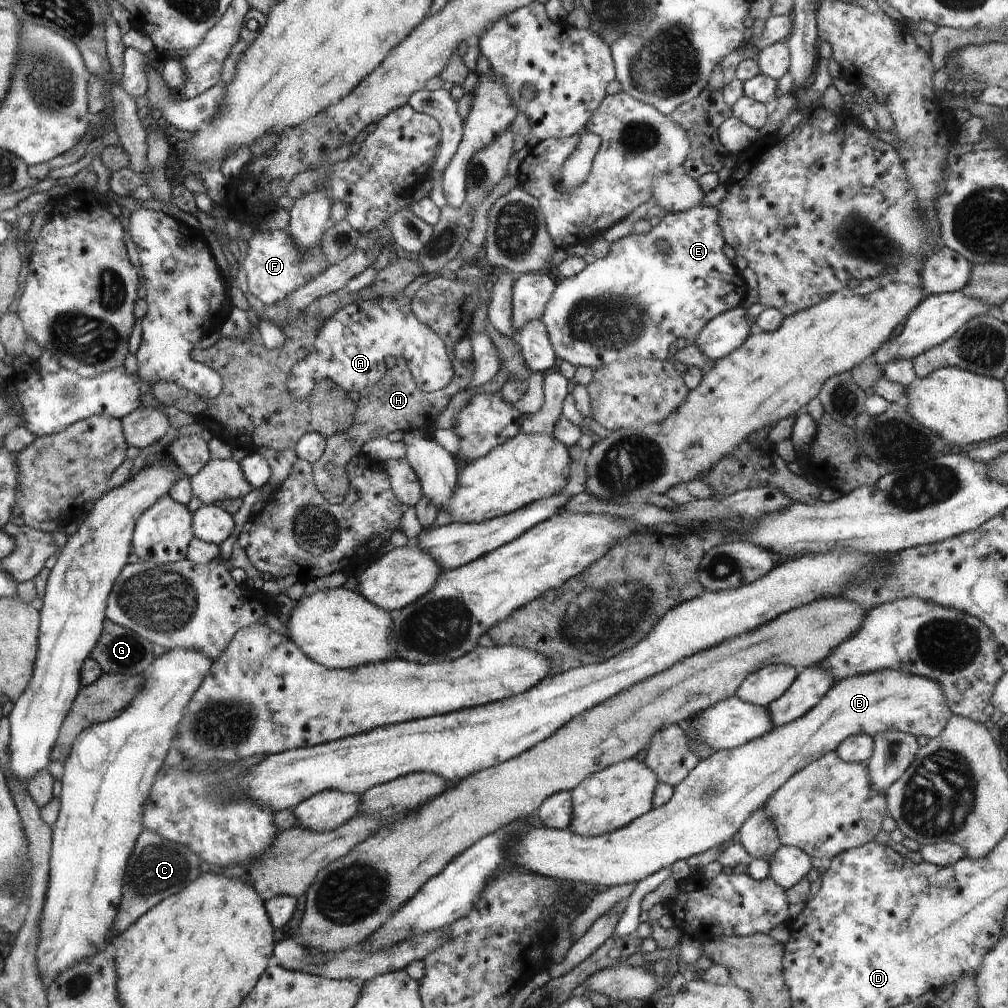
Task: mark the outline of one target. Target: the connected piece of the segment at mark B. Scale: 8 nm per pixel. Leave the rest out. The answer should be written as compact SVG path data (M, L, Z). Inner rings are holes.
M880 669L834 682L832 689L805 716L776 728L747 744L715 751L702 758L701 762L673 788L673 796L662 807L652 808L647 814L636 818L630 825L615 832L598 837L582 837L568 830L549 827L528 826L523 837L516 842L514 862L529 873L552 877L560 881L577 881L615 887L617 885L639 883L650 875L679 860L707 852L715 847L729 844L737 838L737 833L761 807L795 774L809 763L819 760L850 736L864 734L874 737L888 730L901 731L914 737L926 736L928 739L939 736L952 717L941 687L931 679L903 673L895 669Z

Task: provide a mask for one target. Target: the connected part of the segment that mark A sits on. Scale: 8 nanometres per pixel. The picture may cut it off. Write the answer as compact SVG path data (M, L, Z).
M402 291L393 296L355 299L319 331L314 351L294 367L288 381L288 391L296 400L303 399L308 387L324 379L332 380L347 393L374 387L386 374L386 356L398 358L404 354L420 391L443 390L454 377L454 361L447 351L445 337L415 318L411 300Z

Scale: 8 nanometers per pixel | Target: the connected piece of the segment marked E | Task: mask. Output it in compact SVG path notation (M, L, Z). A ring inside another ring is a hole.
M696 206L680 213L664 213L662 221L653 226L652 230L646 234L628 234L624 238L620 238L618 242L614 242L610 246L609 254L602 259L597 259L592 264L587 264L577 276L561 279L557 283L556 289L546 306L541 322L546 328L550 343L554 348L557 357L562 361L568 362L577 368L587 367L593 371L599 370L602 366L619 361L633 361L642 359L665 360L668 358L670 346L678 340L684 338L688 344L693 344L704 326L713 320L716 316L727 312L728 310L741 307L743 301L748 295L748 286L743 280L740 272L731 261L732 259L725 252L725 241L722 230L719 226L719 211L714 207ZM663 240L668 246L666 252L658 250L658 242Z

